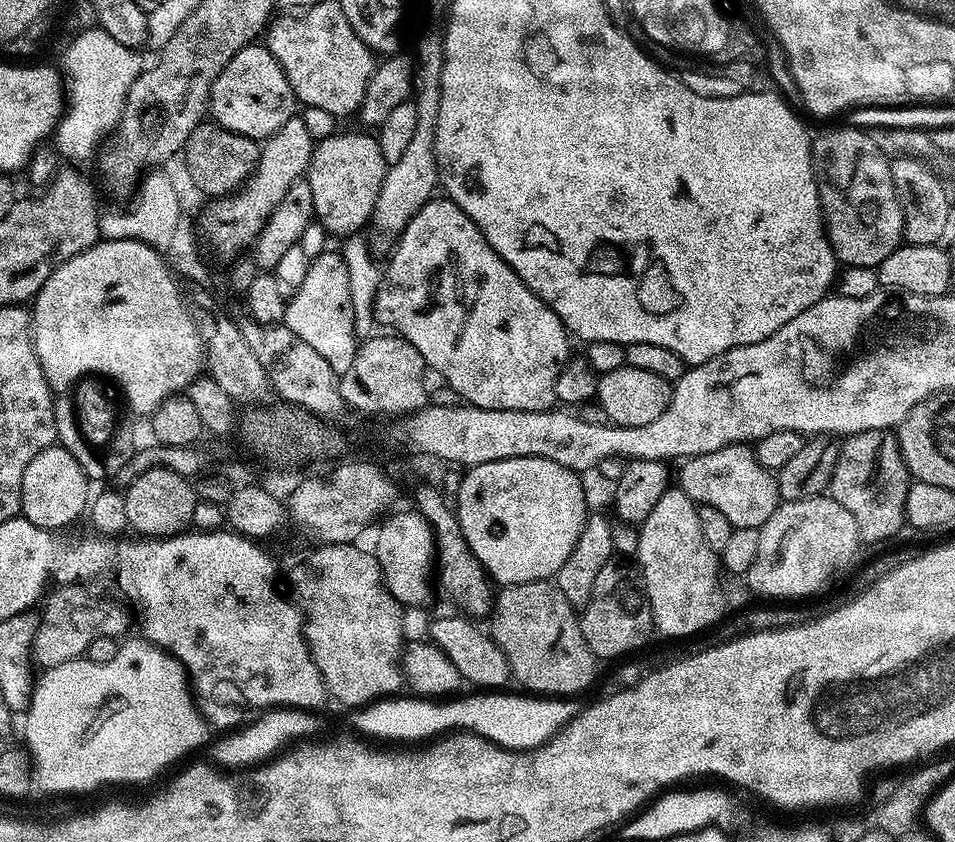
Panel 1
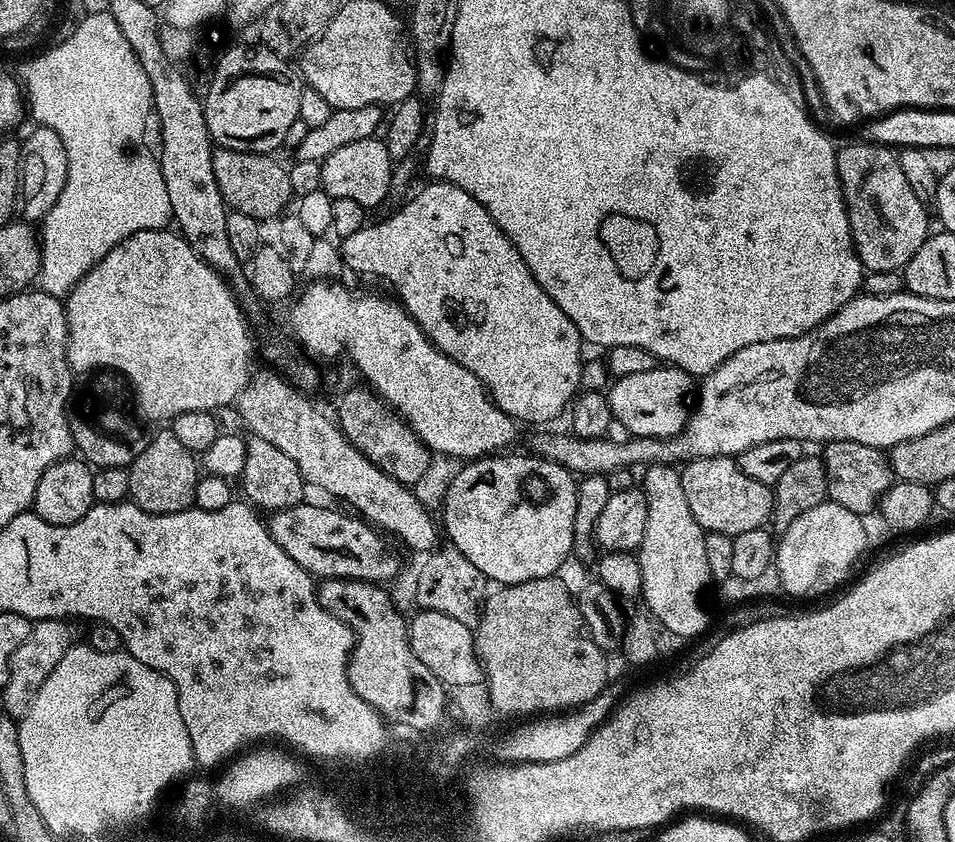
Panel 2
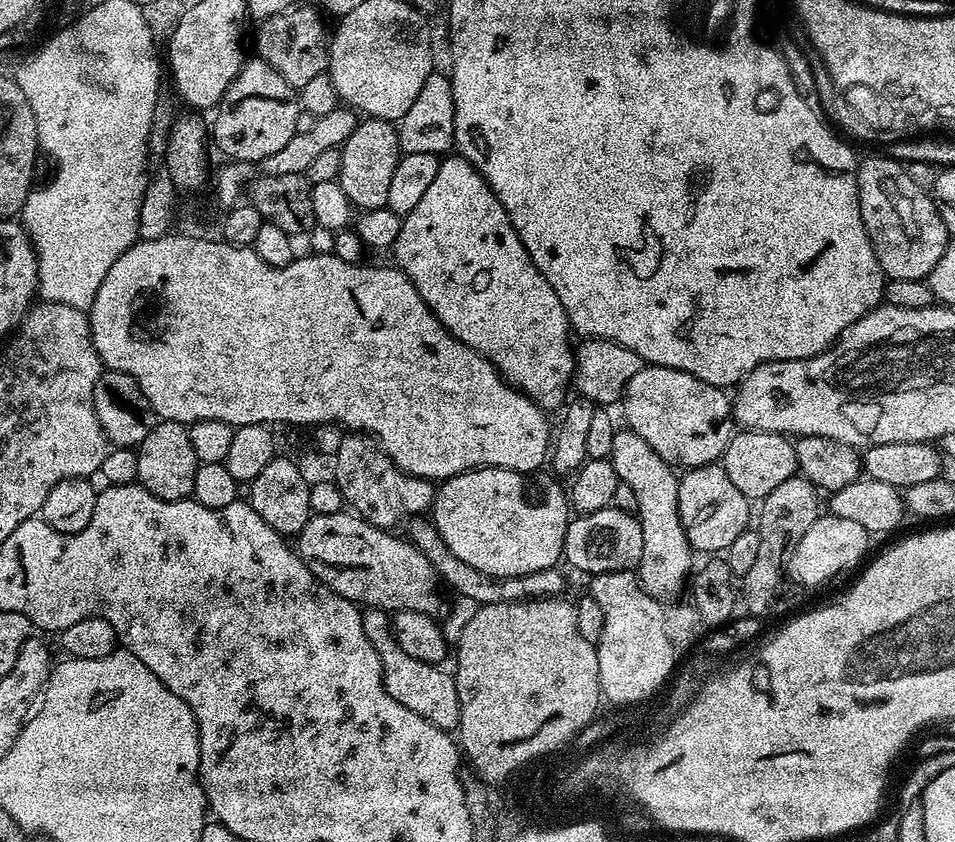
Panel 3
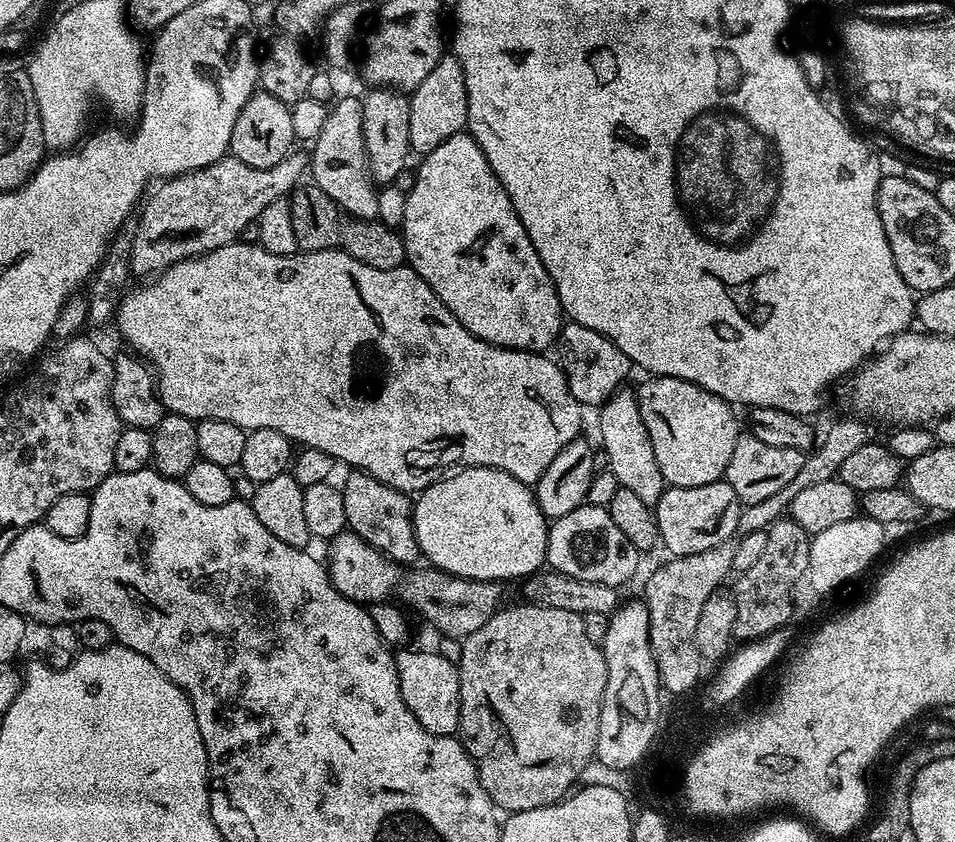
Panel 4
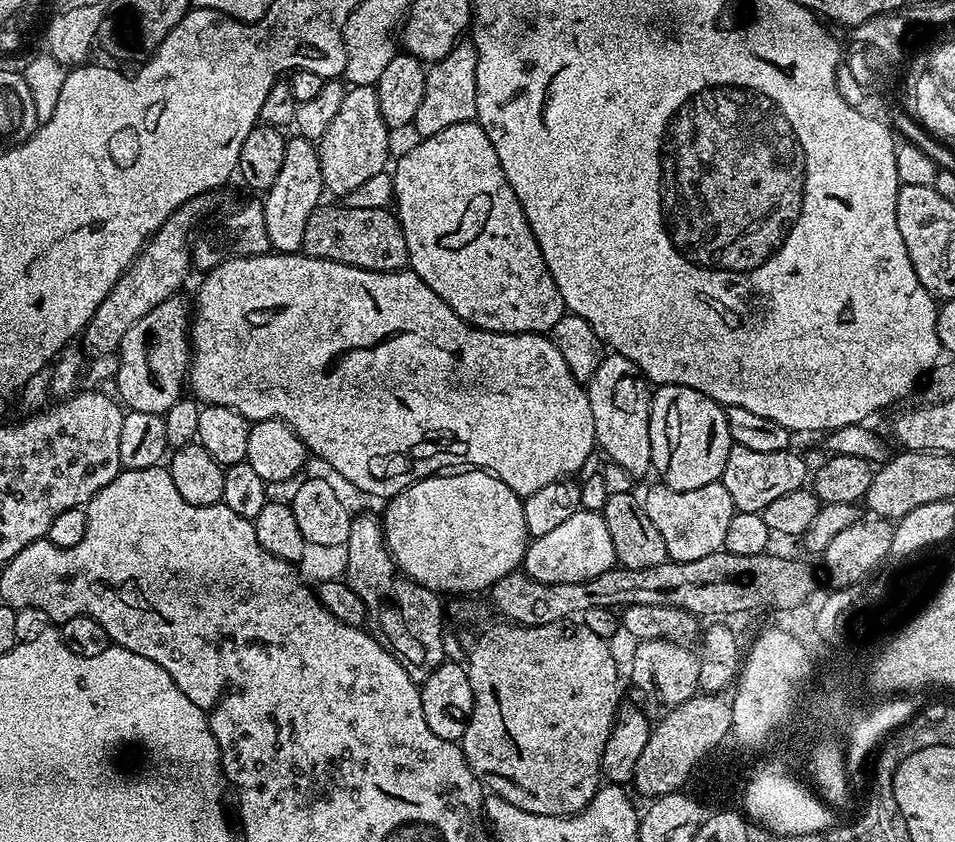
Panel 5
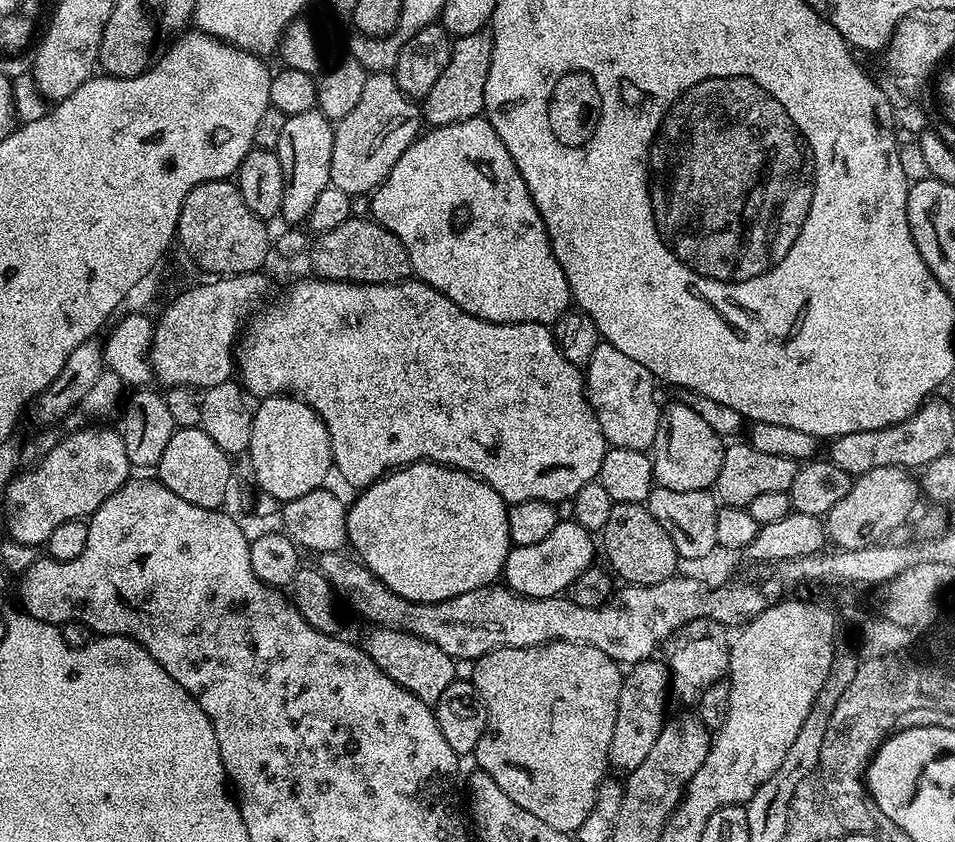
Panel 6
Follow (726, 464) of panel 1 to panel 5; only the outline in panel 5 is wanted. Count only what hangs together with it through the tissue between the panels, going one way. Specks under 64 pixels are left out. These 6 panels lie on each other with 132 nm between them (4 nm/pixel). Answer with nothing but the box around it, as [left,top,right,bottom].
[642,482,736,562]

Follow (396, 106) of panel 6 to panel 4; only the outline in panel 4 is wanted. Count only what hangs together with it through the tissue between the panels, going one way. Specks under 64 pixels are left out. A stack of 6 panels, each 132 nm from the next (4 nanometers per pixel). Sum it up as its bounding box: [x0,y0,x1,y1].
[310,96,380,220]

